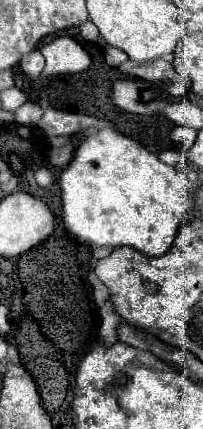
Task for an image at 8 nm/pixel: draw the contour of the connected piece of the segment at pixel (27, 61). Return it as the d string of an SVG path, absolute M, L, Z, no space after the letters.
M35 50L35 52L25 54L25 56L21 58L19 68L21 68L21 72L27 74L29 78L37 78L37 76L43 72L43 64L45 64L45 60L41 58L41 52Z

